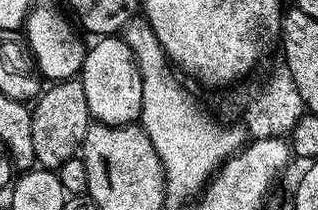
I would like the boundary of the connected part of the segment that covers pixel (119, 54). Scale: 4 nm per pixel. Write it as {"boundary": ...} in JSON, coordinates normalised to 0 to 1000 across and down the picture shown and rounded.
{"boundary":[[[374,162],[302,186],[296,205],[277,224],[255,348],[289,576],[343,600],[428,586],[450,519],[450,395],[418,238]]]}

